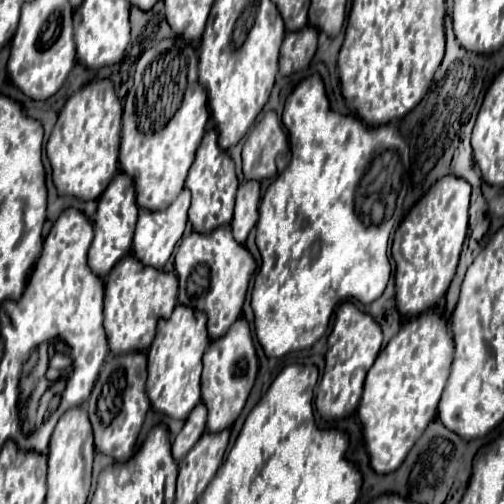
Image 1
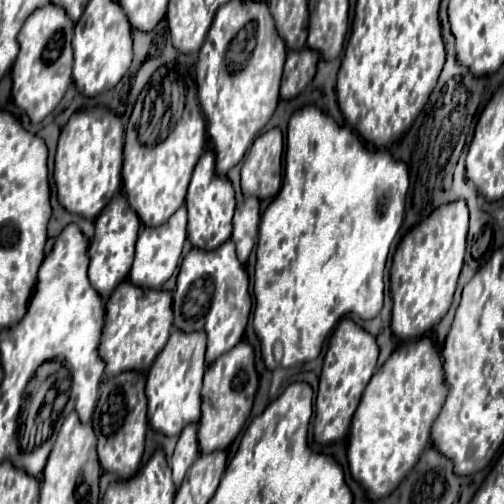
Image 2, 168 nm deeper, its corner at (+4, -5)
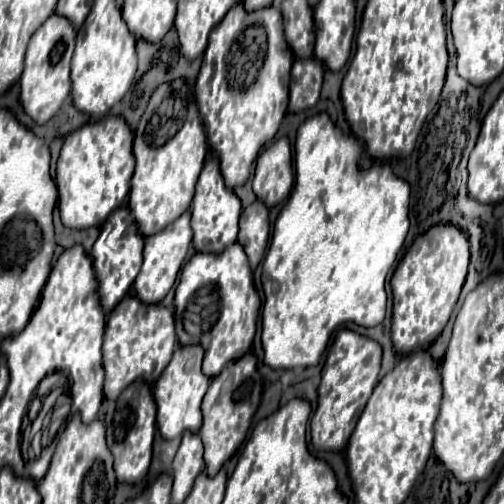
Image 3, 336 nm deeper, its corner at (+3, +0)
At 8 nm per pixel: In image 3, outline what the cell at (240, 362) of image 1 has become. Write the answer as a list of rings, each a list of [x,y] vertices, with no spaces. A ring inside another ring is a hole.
[[[246,354],[238,362],[230,362],[220,376],[212,378],[210,388],[202,400],[202,414],[204,426],[200,428],[200,438],[204,442],[204,460],[206,460],[206,474],[214,476],[224,466],[226,460],[242,446],[246,434],[252,424],[252,416],[258,410],[262,396],[262,378],[256,370],[256,358]]]

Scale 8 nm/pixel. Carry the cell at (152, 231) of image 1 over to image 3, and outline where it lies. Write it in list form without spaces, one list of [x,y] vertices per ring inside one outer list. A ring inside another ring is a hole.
[[[184,212],[176,222],[166,226],[162,232],[158,232],[154,236],[148,236],[144,240],[144,264],[142,264],[142,270],[136,278],[136,282],[134,282],[134,292],[136,292],[140,302],[160,304],[164,300],[164,296],[170,292],[170,288],[174,286],[174,282],[178,278],[182,262],[188,254],[190,242],[192,242],[190,212]]]

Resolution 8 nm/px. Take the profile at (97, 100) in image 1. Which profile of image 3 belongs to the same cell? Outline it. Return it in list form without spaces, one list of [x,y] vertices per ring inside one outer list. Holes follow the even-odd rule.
[[[114,116],[86,124],[66,136],[56,166],[56,186],[60,194],[58,210],[66,228],[86,230],[92,226],[102,226],[102,222],[124,204],[136,166],[132,142],[134,134],[126,120]]]

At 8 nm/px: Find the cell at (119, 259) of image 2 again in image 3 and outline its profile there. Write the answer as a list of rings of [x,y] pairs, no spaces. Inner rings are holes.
[[[128,208],[114,210],[114,214],[110,214],[110,218],[100,228],[100,236],[92,248],[92,262],[98,280],[98,296],[104,312],[112,312],[114,306],[132,292],[134,278],[138,276],[138,270],[142,266],[142,250],[144,250],[144,238],[138,234],[132,212]]]

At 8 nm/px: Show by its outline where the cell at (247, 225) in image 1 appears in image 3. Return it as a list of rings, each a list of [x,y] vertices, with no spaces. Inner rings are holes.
[[[256,200],[248,208],[244,208],[240,216],[240,234],[238,234],[238,242],[242,244],[252,268],[256,268],[262,262],[264,252],[268,248],[268,240],[270,240],[270,212],[260,200]]]

